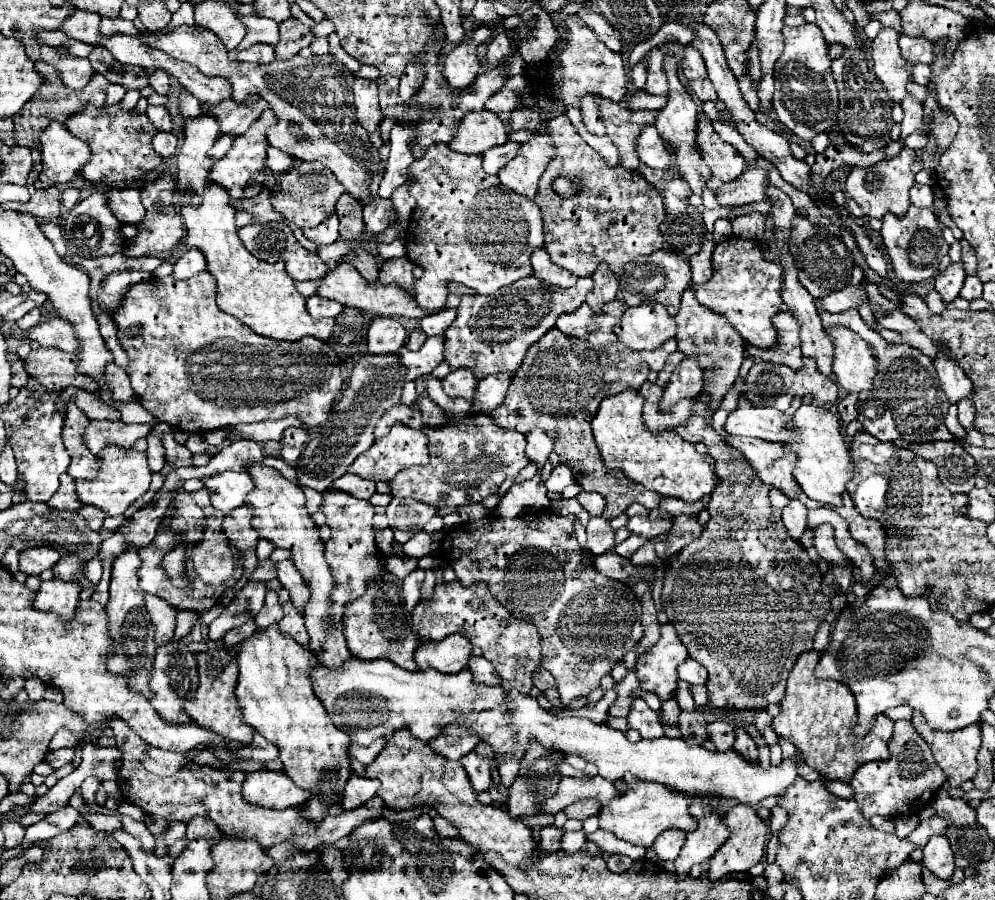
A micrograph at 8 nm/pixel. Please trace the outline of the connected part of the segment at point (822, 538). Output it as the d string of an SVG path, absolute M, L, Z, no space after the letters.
M826 523L822 527L816 527L814 529L814 547L816 551L820 553L822 559L826 559L830 565L838 565L838 567L846 567L850 565L848 557L840 551L840 547L836 545L836 539L834 539L834 529Z

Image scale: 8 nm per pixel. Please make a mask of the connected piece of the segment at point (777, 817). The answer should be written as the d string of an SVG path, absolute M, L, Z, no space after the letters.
M774 807L772 809L772 819L770 819L770 829L774 835L778 835L778 831L786 825L786 811L782 807Z

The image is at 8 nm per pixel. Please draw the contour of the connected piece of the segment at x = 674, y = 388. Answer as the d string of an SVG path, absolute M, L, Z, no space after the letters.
M690 355L678 365L678 371L672 373L664 397L660 401L660 411L668 413L680 399L686 397L696 397L698 391L702 389L702 375L704 369L698 365L698 355Z

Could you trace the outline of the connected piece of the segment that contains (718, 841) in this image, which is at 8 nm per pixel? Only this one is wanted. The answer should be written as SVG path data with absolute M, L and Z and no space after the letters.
M692 799L690 803L690 813L700 821L700 827L688 833L686 843L674 861L678 875L688 875L692 865L710 859L730 837L728 827L722 823L722 815L708 807L710 805L706 805L702 799Z

